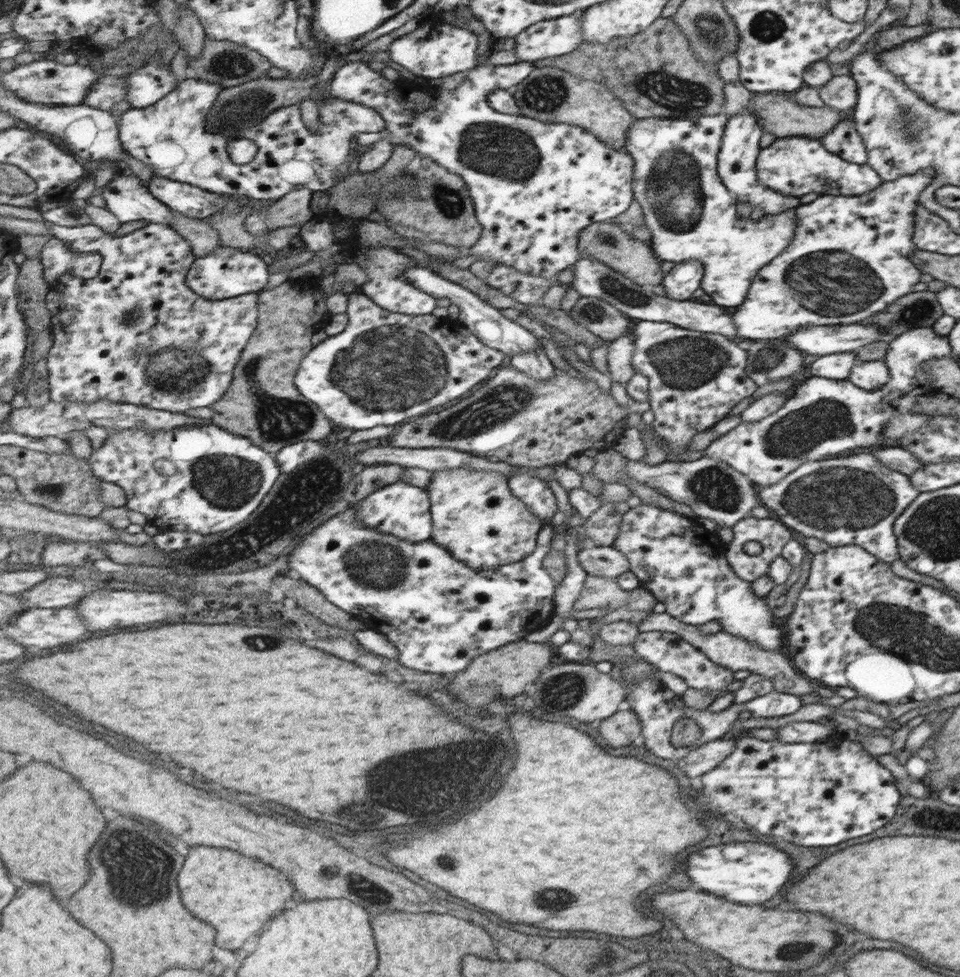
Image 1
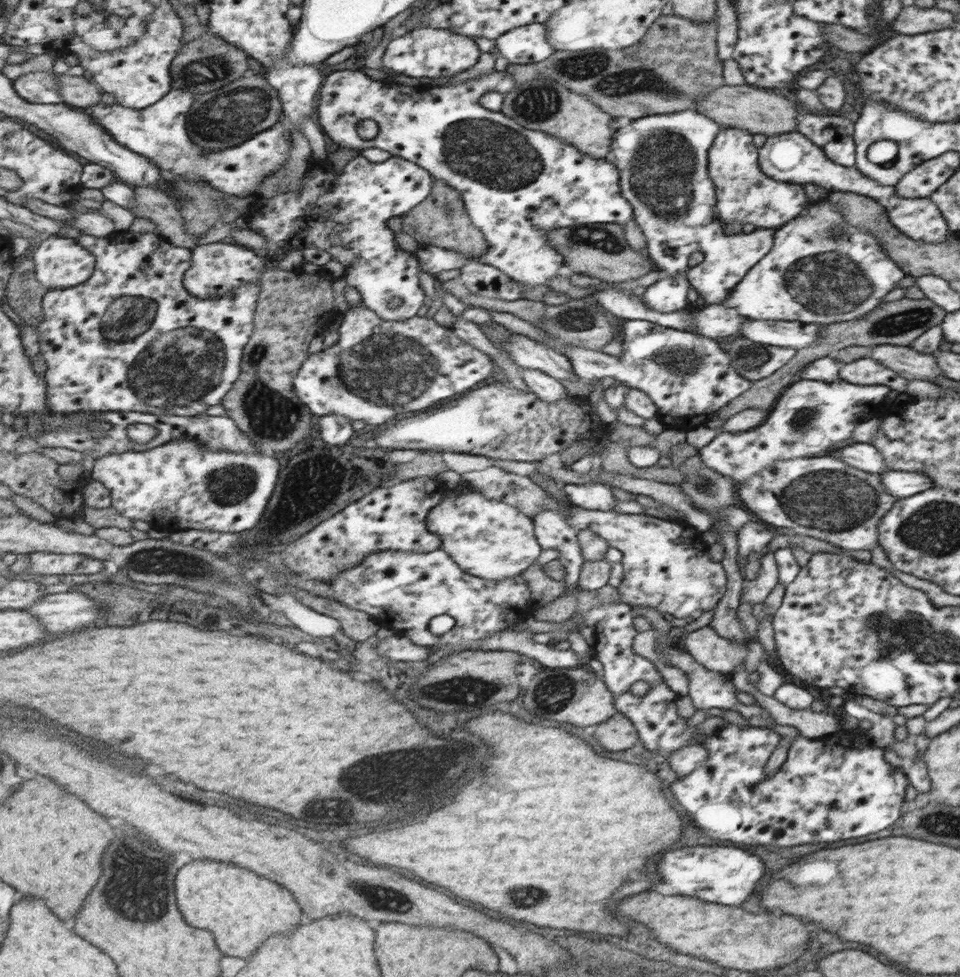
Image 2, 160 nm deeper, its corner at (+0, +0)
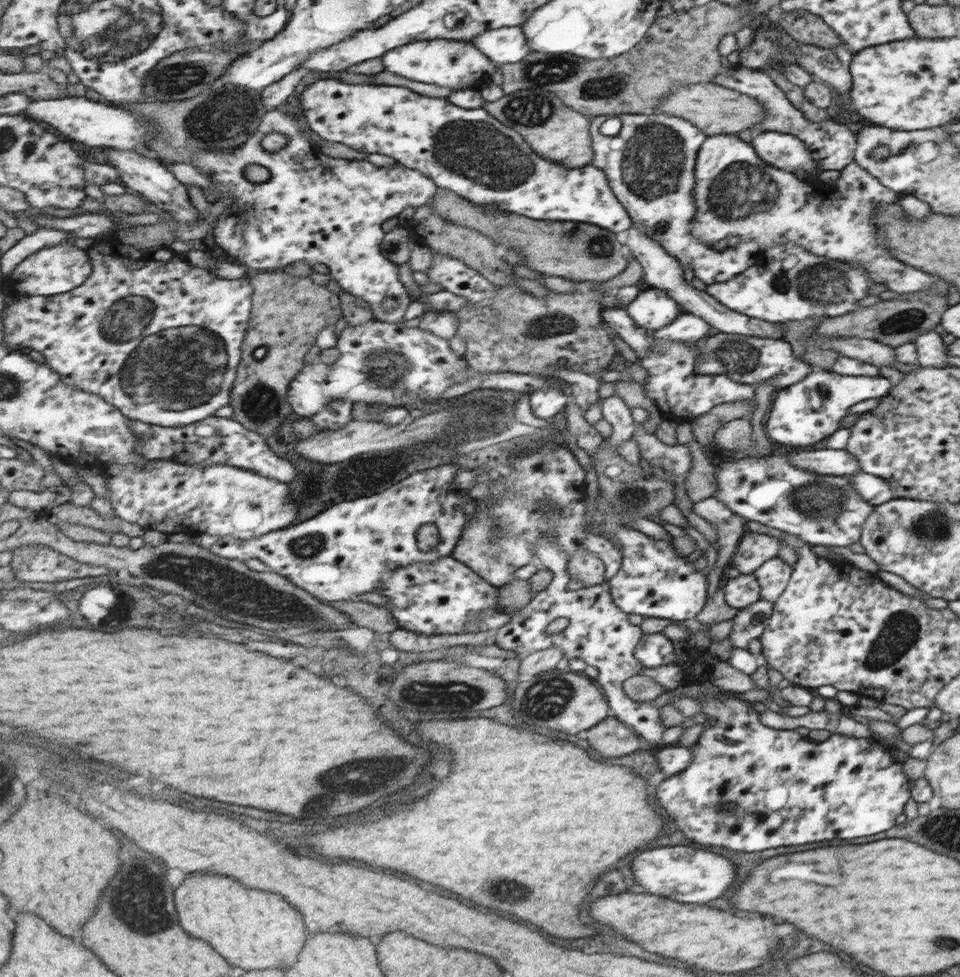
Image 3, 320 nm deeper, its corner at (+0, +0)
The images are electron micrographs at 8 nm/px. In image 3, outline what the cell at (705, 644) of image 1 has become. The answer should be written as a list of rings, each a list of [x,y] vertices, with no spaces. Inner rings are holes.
[[[757,600],[737,609],[731,618],[733,625],[726,638],[734,648],[747,649],[747,644],[752,638],[758,638],[766,626],[766,620],[771,616],[773,602]]]

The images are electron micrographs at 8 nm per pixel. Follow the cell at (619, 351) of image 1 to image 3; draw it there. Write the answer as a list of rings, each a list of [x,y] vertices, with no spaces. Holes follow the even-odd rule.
[[[610,396],[601,400],[602,420],[611,425],[611,434],[606,438],[610,450],[617,447],[625,440],[632,438],[635,423],[630,415],[630,408],[618,396]]]

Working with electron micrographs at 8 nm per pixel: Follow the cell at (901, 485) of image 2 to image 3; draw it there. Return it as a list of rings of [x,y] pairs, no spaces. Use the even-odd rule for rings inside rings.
[[[855,471],[846,475],[850,488],[867,504],[877,506],[892,498],[892,487],[880,476]]]

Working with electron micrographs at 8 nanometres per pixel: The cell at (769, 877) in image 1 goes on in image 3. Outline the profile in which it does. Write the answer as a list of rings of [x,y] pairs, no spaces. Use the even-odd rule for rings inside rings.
[[[687,846],[645,850],[631,860],[629,870],[633,874],[635,884],[639,884],[643,892],[659,894],[685,904],[697,904],[697,902],[703,904],[703,902],[715,900],[725,890],[729,890],[729,884],[735,880],[729,860],[725,860],[723,856],[717,856],[705,850],[687,848]]]

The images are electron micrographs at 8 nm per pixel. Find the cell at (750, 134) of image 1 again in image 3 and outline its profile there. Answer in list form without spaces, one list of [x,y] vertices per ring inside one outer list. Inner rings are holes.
[[[735,133],[709,136],[709,140],[704,141],[705,144],[700,144],[695,162],[696,185],[693,186],[693,199],[697,212],[693,216],[690,228],[690,235],[695,241],[710,246],[715,240],[721,240],[725,236],[739,236],[755,241],[761,254],[775,245],[801,245],[801,248],[811,255],[864,268],[871,282],[883,284],[889,292],[914,293],[929,288],[935,281],[935,277],[921,269],[895,260],[891,252],[883,248],[883,244],[877,240],[878,230],[873,224],[873,211],[877,205],[895,203],[897,193],[881,185],[877,177],[871,176],[871,173],[855,161],[838,170],[839,178],[830,186],[820,181],[810,183],[808,180],[797,180],[792,172],[763,164],[763,160],[757,158],[752,145],[741,141]]]

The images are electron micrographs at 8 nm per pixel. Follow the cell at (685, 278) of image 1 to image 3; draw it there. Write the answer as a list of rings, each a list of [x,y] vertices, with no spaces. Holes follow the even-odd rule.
[[[652,287],[643,288],[624,309],[637,327],[651,332],[668,327],[677,316],[684,314],[670,296]]]

